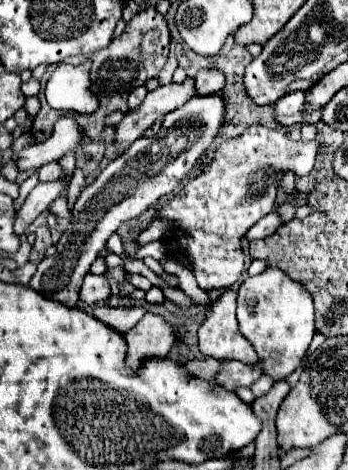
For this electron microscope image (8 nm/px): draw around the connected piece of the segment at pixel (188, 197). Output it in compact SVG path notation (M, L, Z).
M262 125L246 129L236 139L222 141L204 171L156 207L156 219L176 229L174 235L166 237L170 247L168 257L186 257L192 263L198 287L204 291L232 287L244 269L242 237L274 209L276 191L284 173L292 171L296 177L308 175L318 149L318 141L292 141L282 129Z

